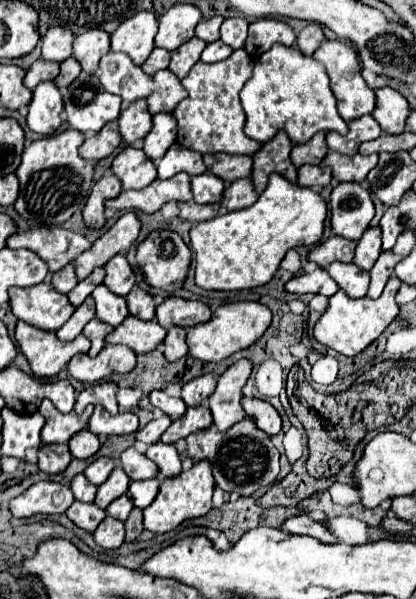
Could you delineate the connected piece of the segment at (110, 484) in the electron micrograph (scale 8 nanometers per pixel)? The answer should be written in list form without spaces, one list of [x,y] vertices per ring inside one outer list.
[[[113,469],[113,473],[109,475],[109,479],[103,485],[99,485],[97,497],[95,497],[95,505],[101,507],[101,509],[107,509],[107,505],[111,501],[115,501],[117,497],[121,497],[127,491],[129,481],[131,479],[125,475],[123,469]]]

